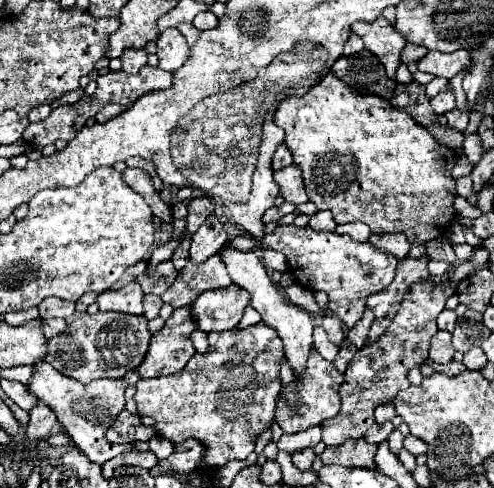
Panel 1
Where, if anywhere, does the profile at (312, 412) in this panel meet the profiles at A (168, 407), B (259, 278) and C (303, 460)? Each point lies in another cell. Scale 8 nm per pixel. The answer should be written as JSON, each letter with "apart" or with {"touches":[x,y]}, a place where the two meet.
{"A":{"touches":[276,403]},"B":{"touches":[306,360]},"C":"apart"}

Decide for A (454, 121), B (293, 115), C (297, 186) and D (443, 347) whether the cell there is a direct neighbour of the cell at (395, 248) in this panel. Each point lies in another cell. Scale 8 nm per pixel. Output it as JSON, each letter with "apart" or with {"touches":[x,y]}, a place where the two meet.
{"A":"apart","B":{"touches":[394,232]},"C":"apart","D":"apart"}

